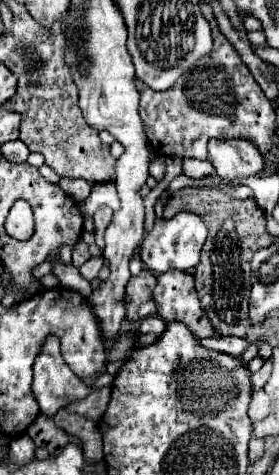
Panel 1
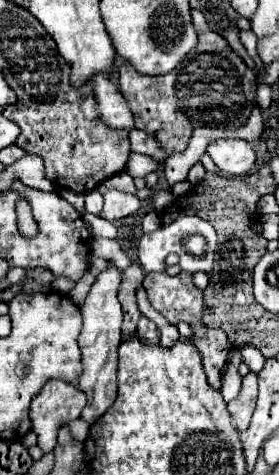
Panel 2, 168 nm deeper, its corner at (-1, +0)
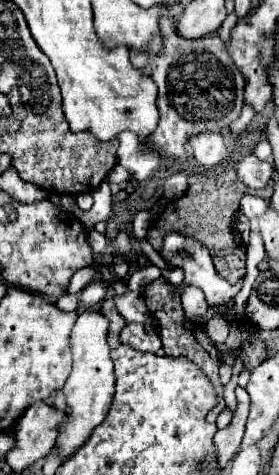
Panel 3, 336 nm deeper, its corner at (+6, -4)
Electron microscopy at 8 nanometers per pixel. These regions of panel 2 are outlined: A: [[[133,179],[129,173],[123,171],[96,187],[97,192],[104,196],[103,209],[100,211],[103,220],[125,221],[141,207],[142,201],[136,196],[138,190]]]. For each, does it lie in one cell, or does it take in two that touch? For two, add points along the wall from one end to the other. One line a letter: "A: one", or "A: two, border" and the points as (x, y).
A: two, border (104, 195), (109, 189), (123, 190), (135, 195)

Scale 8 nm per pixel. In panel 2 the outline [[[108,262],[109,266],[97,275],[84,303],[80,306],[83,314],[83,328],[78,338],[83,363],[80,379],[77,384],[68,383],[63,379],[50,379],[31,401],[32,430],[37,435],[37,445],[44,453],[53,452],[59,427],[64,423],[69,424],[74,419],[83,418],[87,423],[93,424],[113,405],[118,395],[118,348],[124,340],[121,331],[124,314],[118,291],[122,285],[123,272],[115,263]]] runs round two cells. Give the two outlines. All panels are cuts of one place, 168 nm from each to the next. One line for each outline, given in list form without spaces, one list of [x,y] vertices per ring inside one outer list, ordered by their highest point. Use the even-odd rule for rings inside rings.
[[[109,262],[107,269],[99,273],[91,290],[80,306],[83,314],[83,328],[79,334],[78,344],[81,348],[83,373],[77,382],[79,389],[84,390],[87,398],[80,418],[93,424],[101,417],[118,395],[118,348],[124,336],[121,331],[124,314],[118,298],[119,287],[122,285],[123,272],[115,263]]]
[[[50,379],[35,394],[30,406],[32,430],[44,453],[53,452],[59,427],[79,419],[86,403],[84,390],[63,379]]]

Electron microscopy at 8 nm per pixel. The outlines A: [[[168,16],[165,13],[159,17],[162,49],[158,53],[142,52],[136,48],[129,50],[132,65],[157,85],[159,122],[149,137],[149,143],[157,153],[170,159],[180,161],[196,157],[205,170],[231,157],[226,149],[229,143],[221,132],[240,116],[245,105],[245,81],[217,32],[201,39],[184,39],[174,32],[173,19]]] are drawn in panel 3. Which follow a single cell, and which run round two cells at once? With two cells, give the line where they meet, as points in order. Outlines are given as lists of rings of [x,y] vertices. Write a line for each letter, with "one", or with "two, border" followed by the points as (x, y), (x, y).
A: two, border (220, 133), (217, 131), (194, 133), (188, 139), (187, 144), (191, 156)

